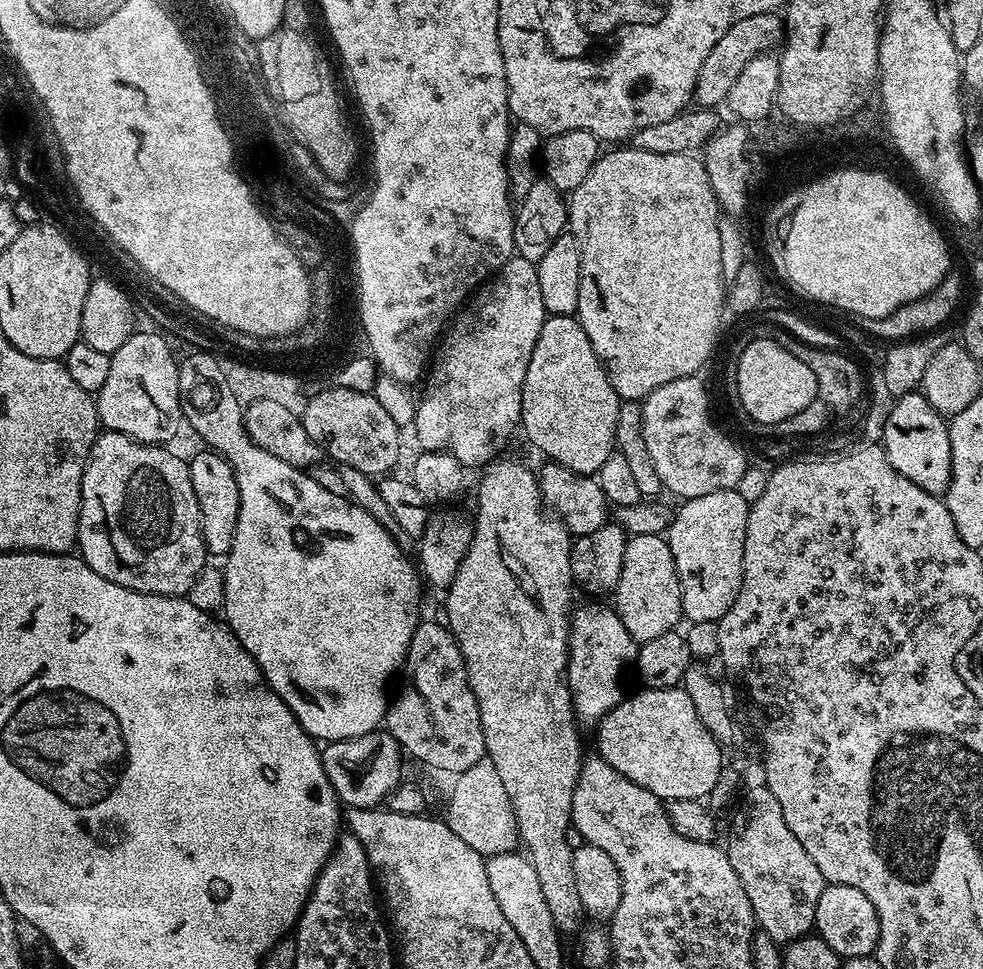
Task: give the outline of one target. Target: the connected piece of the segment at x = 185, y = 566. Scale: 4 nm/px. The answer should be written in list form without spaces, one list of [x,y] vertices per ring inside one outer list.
[[[101,431],[84,462],[76,539],[79,555],[102,578],[135,592],[187,597],[190,586],[206,566],[206,553],[198,498],[194,498],[194,486],[190,486],[187,463],[168,450],[159,444],[132,440],[126,434]]]

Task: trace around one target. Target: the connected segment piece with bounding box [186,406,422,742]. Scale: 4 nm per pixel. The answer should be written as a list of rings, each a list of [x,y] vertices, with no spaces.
[[[242,406],[216,410],[216,412],[192,410],[192,416],[186,421],[186,424],[208,443],[205,445],[211,451],[218,452],[228,459],[240,491],[238,530],[234,534],[234,546],[228,551],[222,564],[224,589],[226,590],[226,602],[222,609],[222,616],[228,629],[235,634],[241,646],[254,658],[268,687],[273,688],[279,694],[282,702],[286,702],[286,706],[290,706],[290,710],[298,718],[302,730],[306,730],[306,734],[313,740],[331,742],[358,738],[367,732],[377,731],[385,723],[386,709],[390,703],[388,679],[392,675],[393,679],[403,665],[404,656],[410,646],[410,638],[422,616],[420,613],[422,580],[413,561],[411,564],[404,557],[403,550],[396,545],[397,537],[393,533],[382,530],[382,526],[378,526],[378,522],[374,522],[374,518],[370,518],[370,514],[366,514],[366,510],[353,504],[351,499],[338,494],[330,494],[330,490],[322,490],[322,486],[318,486],[318,482],[314,482],[314,478],[305,469],[290,466],[286,462],[282,462],[282,458],[274,458],[274,454],[266,454],[266,450],[251,443],[248,439],[248,431],[244,428],[244,408]]]

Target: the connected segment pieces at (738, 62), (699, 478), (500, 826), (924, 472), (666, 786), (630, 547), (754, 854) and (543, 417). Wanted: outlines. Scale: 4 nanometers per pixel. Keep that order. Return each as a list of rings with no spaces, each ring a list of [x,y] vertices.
[[[758,14],[754,18],[742,18],[742,22],[734,22],[734,26],[730,26],[730,30],[718,38],[718,43],[714,50],[710,50],[706,62],[702,62],[694,93],[695,103],[704,110],[715,109],[715,104],[723,105],[730,94],[730,86],[734,86],[738,74],[742,74],[746,62],[755,56],[771,53],[772,47],[777,43],[776,48],[785,39],[785,35],[785,21],[776,14]]]
[[[699,375],[678,378],[658,386],[640,404],[642,410],[642,438],[646,438],[646,450],[650,450],[650,462],[658,474],[661,485],[684,500],[710,494],[714,490],[735,488],[738,478],[750,466],[750,460],[731,440],[725,431],[721,435],[708,424],[702,402],[705,381]]]
[[[485,756],[474,766],[470,766],[469,770],[459,773],[453,780],[455,782],[448,800],[446,814],[444,814],[444,821],[454,831],[454,834],[457,834],[466,846],[470,846],[472,850],[485,858],[514,852],[520,844],[517,819],[514,816],[506,786],[503,785],[502,778],[499,777],[498,770],[495,769],[492,760]]]
[[[917,390],[907,392],[905,396],[895,397],[890,414],[886,418],[882,447],[890,466],[898,470],[914,486],[922,486],[932,496],[943,497],[948,490],[952,477],[952,459],[950,458],[950,434],[945,417],[939,416],[926,402],[924,393]]]
[[[683,687],[645,688],[625,695],[624,700],[600,719],[595,751],[618,774],[626,774],[630,782],[638,782],[662,802],[690,798],[703,801],[714,790],[721,771],[726,767],[722,746],[702,726],[694,702]]]
[[[642,534],[627,541],[614,597],[616,613],[637,642],[658,638],[658,634],[671,632],[677,627],[676,623],[681,623],[680,579],[663,535]]]
[[[767,786],[759,787],[752,788],[739,797],[734,808],[736,813],[732,816],[732,825],[728,828],[726,851],[730,858],[730,866],[734,866],[734,874],[742,878],[742,886],[746,890],[746,898],[750,898],[750,906],[756,915],[759,931],[770,934],[770,938],[774,938],[776,944],[787,946],[793,940],[807,936],[813,931],[818,898],[822,898],[826,882],[818,866],[814,866],[810,854],[802,850],[802,842],[798,842],[798,838],[794,838],[794,833],[790,831],[790,826],[786,826],[786,818],[782,815],[782,806],[778,798],[770,794]]]
[[[548,316],[542,326],[542,334],[538,334],[538,342],[534,342],[534,354],[530,354],[522,386],[520,424],[529,442],[551,463],[566,466],[583,476],[599,473],[602,462],[610,458],[616,447],[616,427],[621,403],[579,319],[576,316]]]

